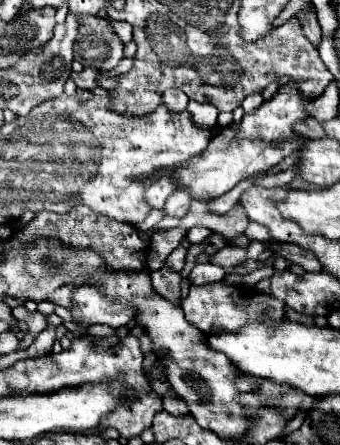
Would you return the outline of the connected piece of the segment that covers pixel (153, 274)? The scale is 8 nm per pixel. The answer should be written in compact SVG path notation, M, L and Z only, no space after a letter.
M164 265L158 271L150 271L150 279L152 279L152 289L162 295L164 299L168 299L174 305L180 305L182 301L182 275L178 271L172 271L168 265Z

